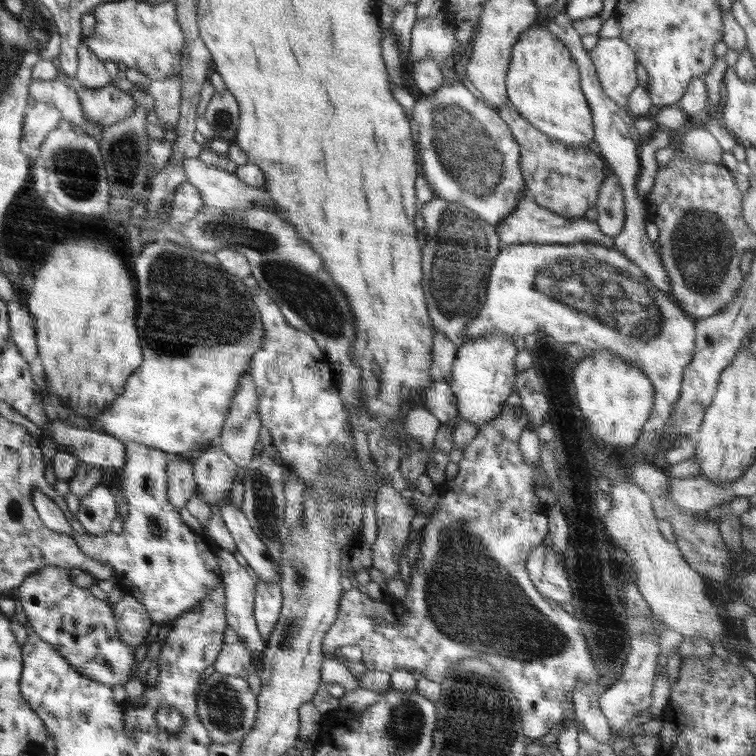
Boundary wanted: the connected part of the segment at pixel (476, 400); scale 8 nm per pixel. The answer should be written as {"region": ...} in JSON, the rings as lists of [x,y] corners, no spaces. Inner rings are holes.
{"region":[[[486,333],[474,341],[468,341],[457,350],[452,378],[446,383],[454,390],[459,421],[470,421],[478,428],[500,415],[504,401],[513,393],[512,386],[517,378],[516,354],[521,345],[506,333]]]}

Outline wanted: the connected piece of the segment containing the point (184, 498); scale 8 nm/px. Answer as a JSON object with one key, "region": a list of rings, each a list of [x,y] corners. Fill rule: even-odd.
{"region":[[[187,456],[170,457],[166,476],[168,500],[170,505],[180,512],[187,506],[196,488],[192,461]]]}

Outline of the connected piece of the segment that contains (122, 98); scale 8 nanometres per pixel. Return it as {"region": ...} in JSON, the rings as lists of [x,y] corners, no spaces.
{"region":[[[112,84],[100,88],[80,88],[78,97],[86,119],[102,126],[116,124],[128,118],[137,104],[128,91]]]}

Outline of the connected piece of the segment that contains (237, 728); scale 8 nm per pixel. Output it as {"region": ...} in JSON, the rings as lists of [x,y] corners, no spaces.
{"region":[[[214,672],[204,679],[195,697],[199,722],[213,743],[229,744],[243,739],[252,731],[257,716],[257,696],[252,693],[246,677]]]}

